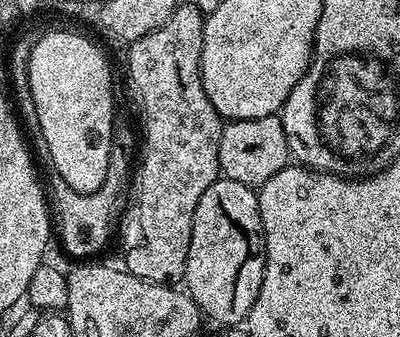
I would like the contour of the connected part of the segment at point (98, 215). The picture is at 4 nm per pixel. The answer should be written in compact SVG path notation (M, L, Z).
M46 151L40 153L39 172L43 177L44 187L47 189L47 200L51 205L51 224L55 229L55 236L61 239L61 244L70 252L73 258L97 258L101 251L113 240L115 233L109 229L109 220L113 214L113 170L111 176L94 192L80 192L71 190L63 178L59 178L59 170L55 170L55 162L51 162L51 154Z

